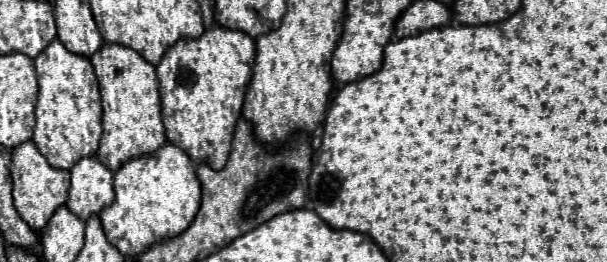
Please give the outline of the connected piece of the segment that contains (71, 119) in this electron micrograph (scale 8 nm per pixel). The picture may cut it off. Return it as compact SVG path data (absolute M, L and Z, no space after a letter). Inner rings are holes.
M54 39L36 59L38 73L38 101L36 101L36 127L32 141L38 151L56 169L70 169L80 157L96 155L102 135L102 103L98 79L92 63L84 55L68 51L60 39Z

